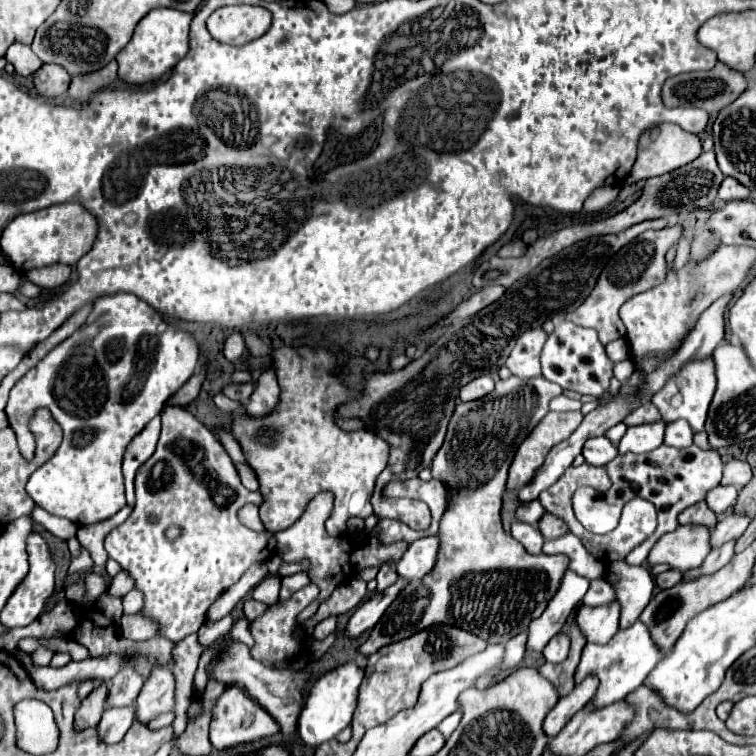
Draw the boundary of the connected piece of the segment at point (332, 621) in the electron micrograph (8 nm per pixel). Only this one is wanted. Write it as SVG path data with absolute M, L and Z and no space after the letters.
M329 616L329 618L325 618L323 622L319 622L317 626L315 626L315 630L313 630L313 638L317 640L325 640L333 630L335 630L335 624L337 624L337 616Z

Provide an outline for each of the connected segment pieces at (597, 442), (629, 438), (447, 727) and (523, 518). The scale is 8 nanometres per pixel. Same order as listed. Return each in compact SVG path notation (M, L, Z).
M597 436L585 442L583 456L585 456L585 462L591 466L605 466L617 456L617 448L611 444L607 436Z
M659 420L653 424L641 424L641 426L627 428L627 432L619 444L619 454L625 454L625 452L643 454L643 452L651 452L651 450L659 448L663 444L665 426L667 424L663 420Z
M457 710L457 712L453 712L451 716L447 716L439 726L437 726L437 730L441 730L445 736L449 736L457 726L459 726L459 722L461 722L461 710Z
M539 500L521 504L521 506L517 508L517 520L519 520L519 522L527 522L527 524L537 524L543 514L545 514L545 508L541 506Z

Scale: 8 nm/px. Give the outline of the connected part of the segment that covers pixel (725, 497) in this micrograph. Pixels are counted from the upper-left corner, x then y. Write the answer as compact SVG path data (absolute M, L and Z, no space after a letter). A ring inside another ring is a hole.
M717 486L713 490L707 492L707 498L705 498L707 506L715 512L715 514L721 514L721 512L727 512L735 506L737 502L737 490L735 486Z

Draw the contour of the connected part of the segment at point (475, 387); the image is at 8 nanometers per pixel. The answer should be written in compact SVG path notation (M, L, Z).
M479 376L475 380L471 380L467 386L463 386L459 398L463 402L469 402L469 400L477 400L477 398L483 398L485 394L489 394L493 390L493 380L491 376Z

